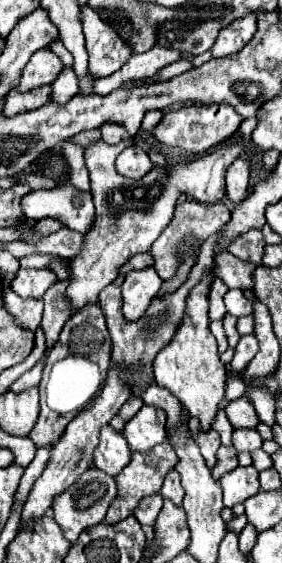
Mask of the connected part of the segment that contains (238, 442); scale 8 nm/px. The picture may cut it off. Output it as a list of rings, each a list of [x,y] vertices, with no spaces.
[[[254,428],[234,430],[234,434],[232,434],[232,444],[234,444],[234,448],[236,448],[238,452],[242,452],[242,450],[254,452],[254,450],[262,448],[262,442],[264,442],[262,436],[260,436],[258,430],[254,430]]]

